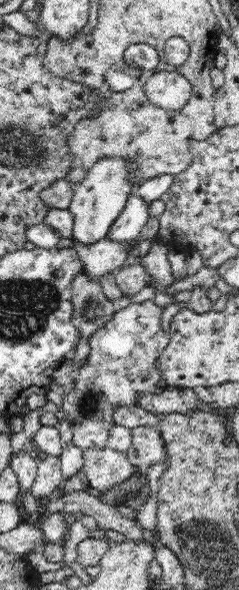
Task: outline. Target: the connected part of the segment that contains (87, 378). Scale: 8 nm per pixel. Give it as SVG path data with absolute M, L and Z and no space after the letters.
M152 300L143 303L132 302L126 308L115 313L103 327L96 329L88 339L88 357L80 359L78 375L74 388L67 387L64 401L60 409L64 411L64 419L68 420L73 431L73 442L82 450L90 448L106 448L110 430L116 425L114 412L120 407L140 406L138 401L142 395L159 393L165 388L163 375L159 370L158 358L170 343L170 330L165 331L161 325L163 308L155 305Z

